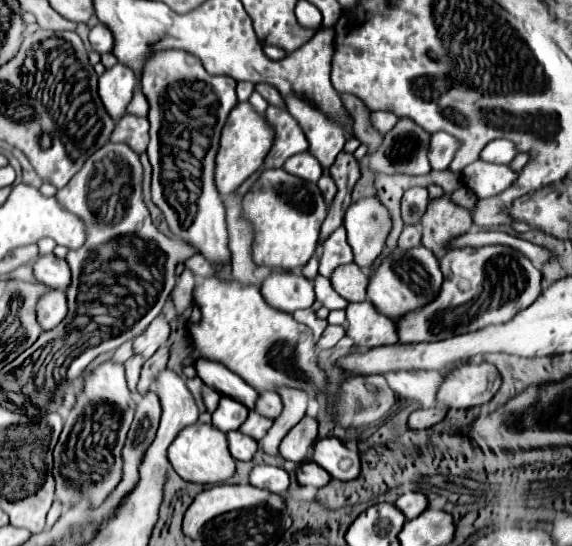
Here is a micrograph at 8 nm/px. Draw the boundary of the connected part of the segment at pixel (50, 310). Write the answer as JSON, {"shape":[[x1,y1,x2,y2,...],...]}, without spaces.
{"shape":[[49,290,37,304,37,320,43,330,53,330,67,314,67,296,65,292]]}

